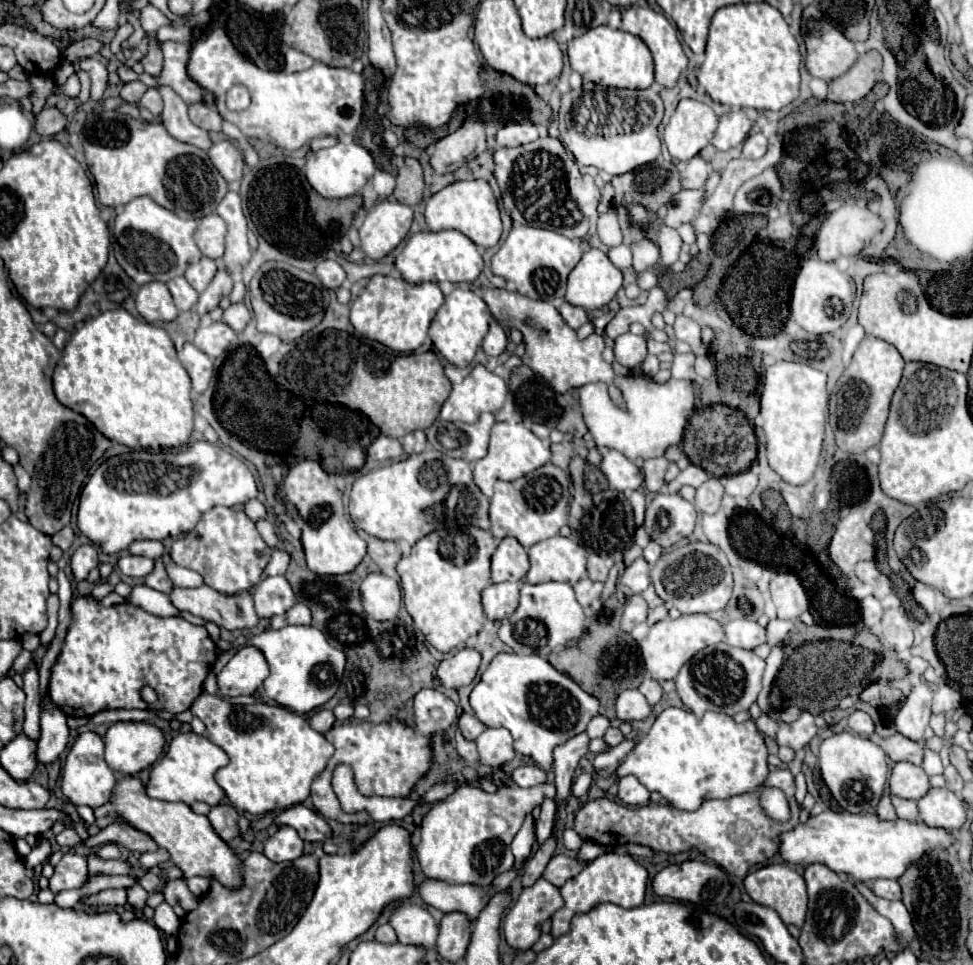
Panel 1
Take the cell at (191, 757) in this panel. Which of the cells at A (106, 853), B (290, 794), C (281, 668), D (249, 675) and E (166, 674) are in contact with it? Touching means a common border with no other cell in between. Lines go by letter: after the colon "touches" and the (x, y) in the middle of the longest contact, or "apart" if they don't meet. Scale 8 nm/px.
A: apart
B: touches (221, 767)
C: apart
D: apart
E: apart

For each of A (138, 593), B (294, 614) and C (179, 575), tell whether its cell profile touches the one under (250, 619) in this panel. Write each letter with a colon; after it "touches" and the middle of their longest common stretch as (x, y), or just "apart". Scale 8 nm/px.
A: touches (173, 603)
B: apart
C: touches (188, 587)

